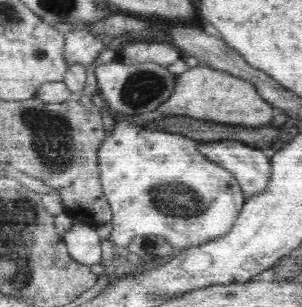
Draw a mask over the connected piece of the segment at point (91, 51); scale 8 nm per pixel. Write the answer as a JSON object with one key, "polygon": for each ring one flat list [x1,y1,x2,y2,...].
{"polygon":[[72,29,64,33,63,58,67,68,79,64,89,68,104,49,104,43,85,29]]}

